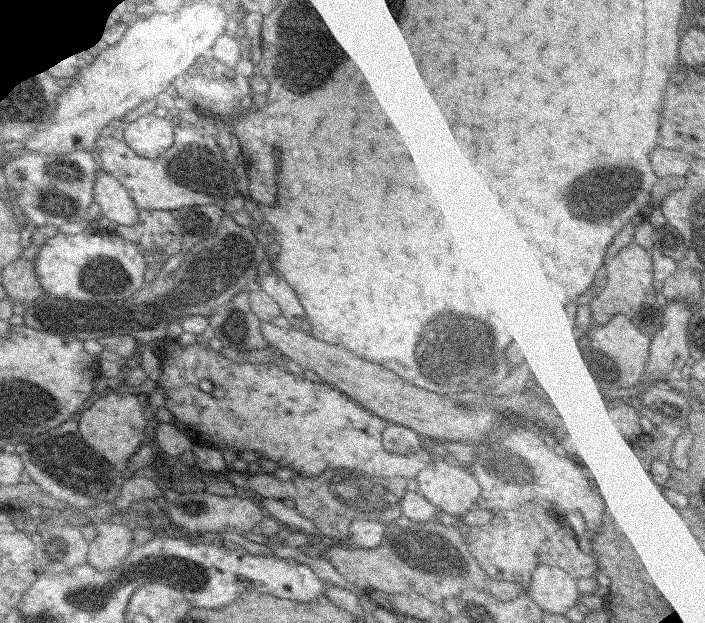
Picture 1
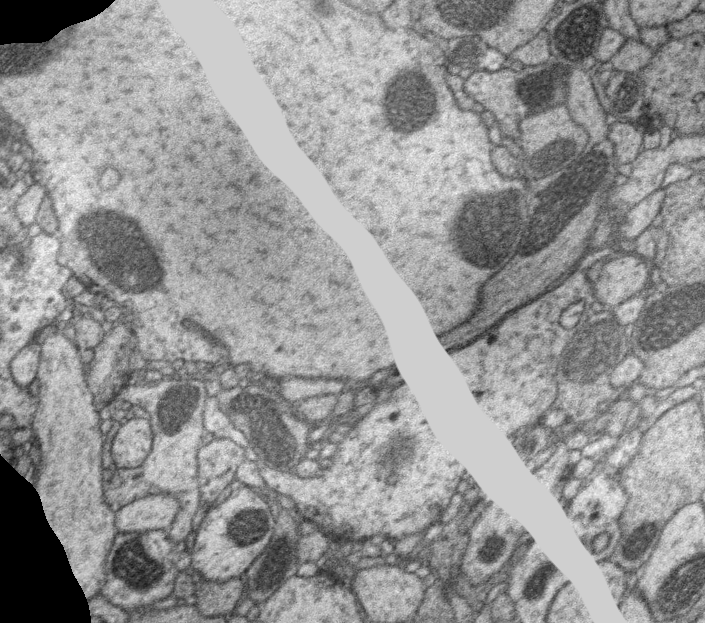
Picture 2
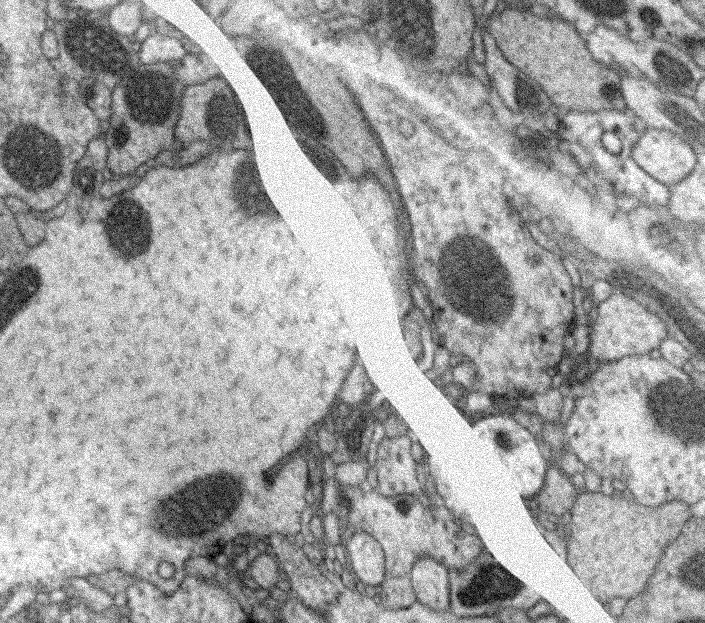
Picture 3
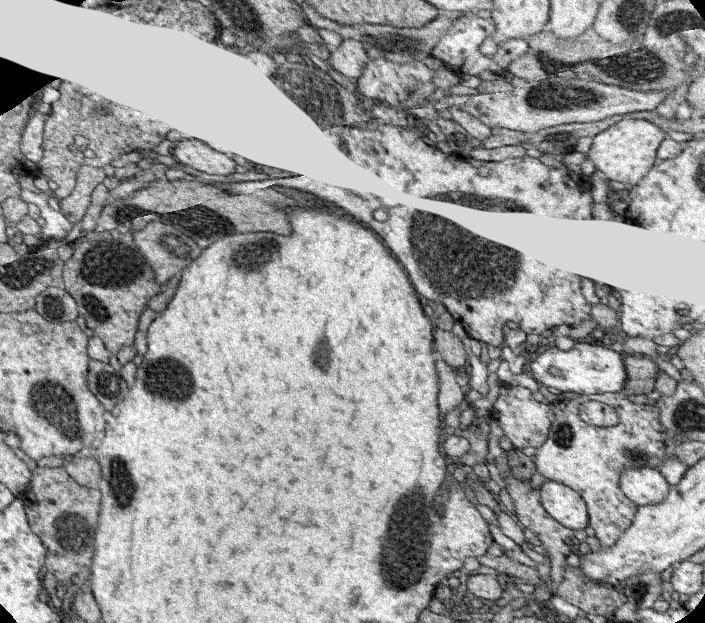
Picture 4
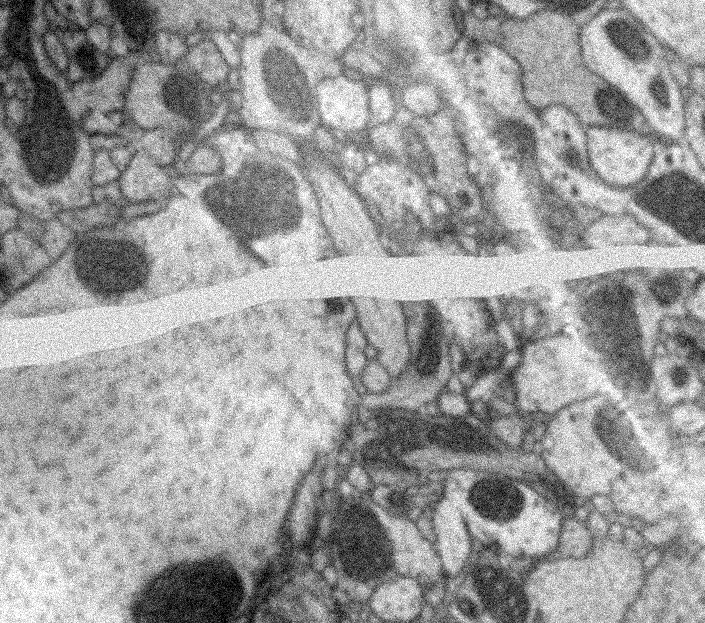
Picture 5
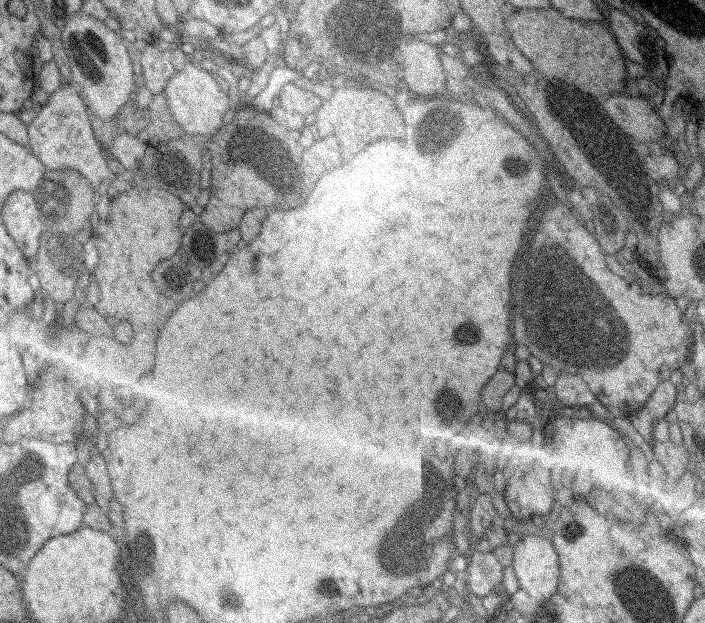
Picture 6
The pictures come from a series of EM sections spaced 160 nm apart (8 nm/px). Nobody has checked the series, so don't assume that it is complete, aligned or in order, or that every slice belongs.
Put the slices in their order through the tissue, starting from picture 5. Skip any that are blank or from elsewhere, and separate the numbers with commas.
5, 1, 2, 3, 4, 6

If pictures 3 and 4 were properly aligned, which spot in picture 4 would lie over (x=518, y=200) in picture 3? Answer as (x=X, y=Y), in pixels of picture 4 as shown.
(x=446, y=148)

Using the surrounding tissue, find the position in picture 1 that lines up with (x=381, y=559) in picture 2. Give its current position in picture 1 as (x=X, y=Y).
(x=128, y=418)

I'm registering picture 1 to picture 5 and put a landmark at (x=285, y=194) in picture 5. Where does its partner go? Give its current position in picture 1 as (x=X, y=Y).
(x=435, y=368)

